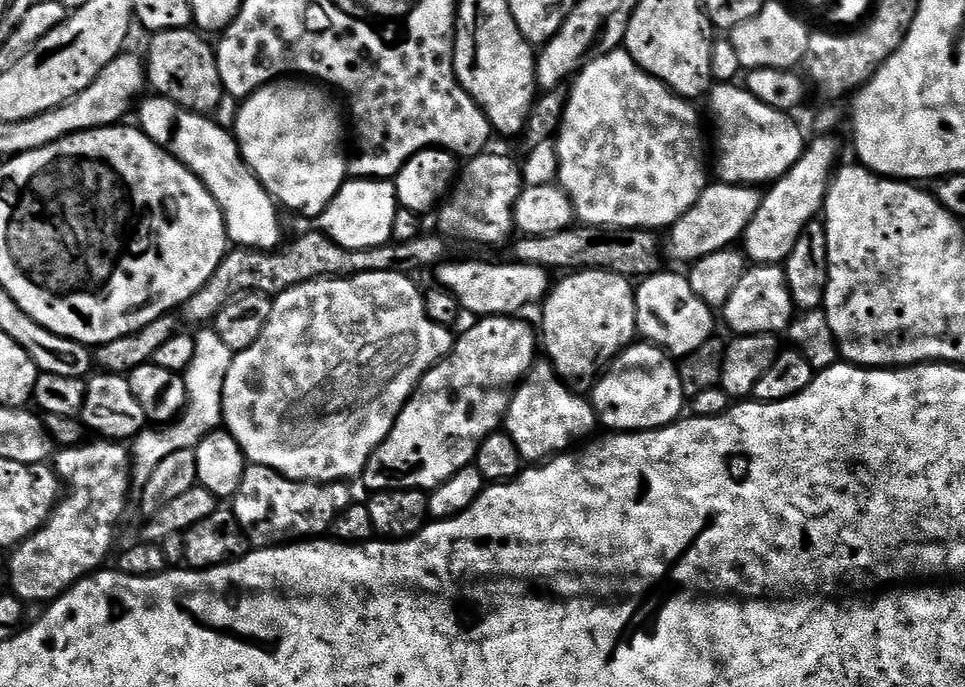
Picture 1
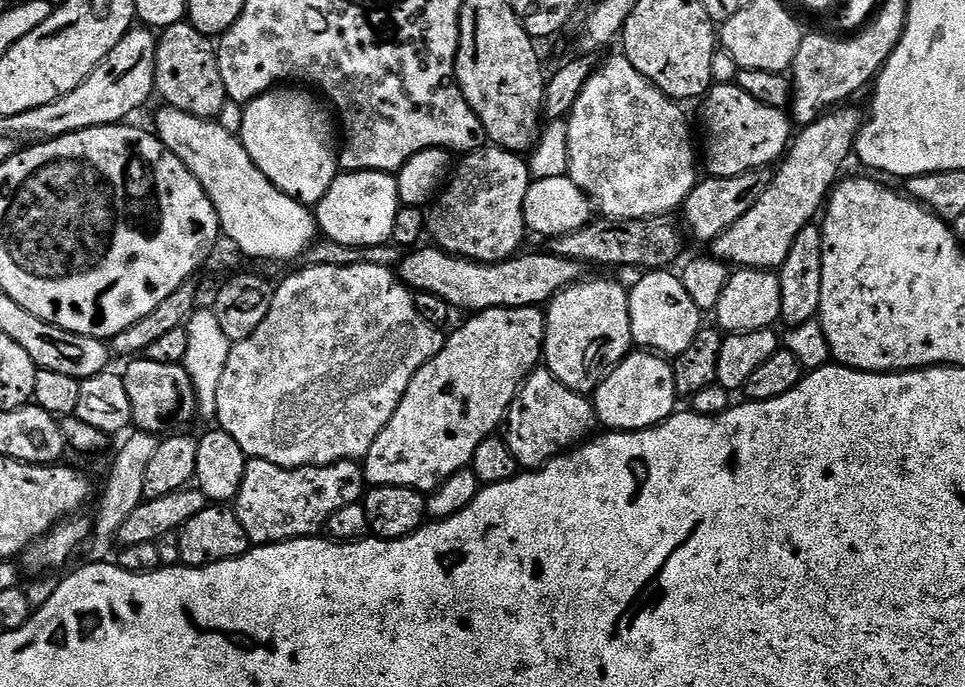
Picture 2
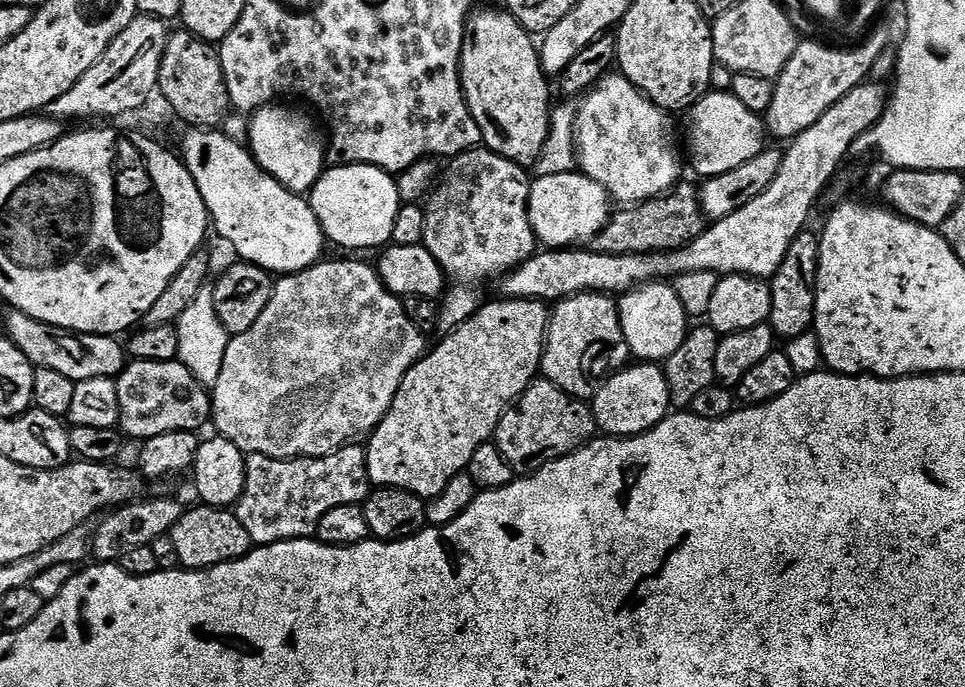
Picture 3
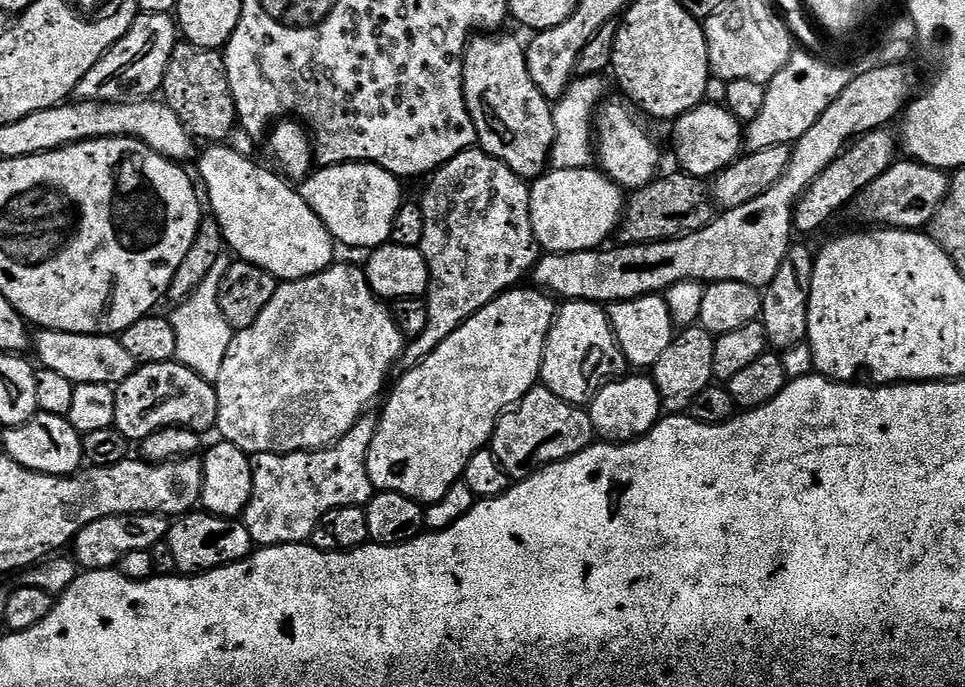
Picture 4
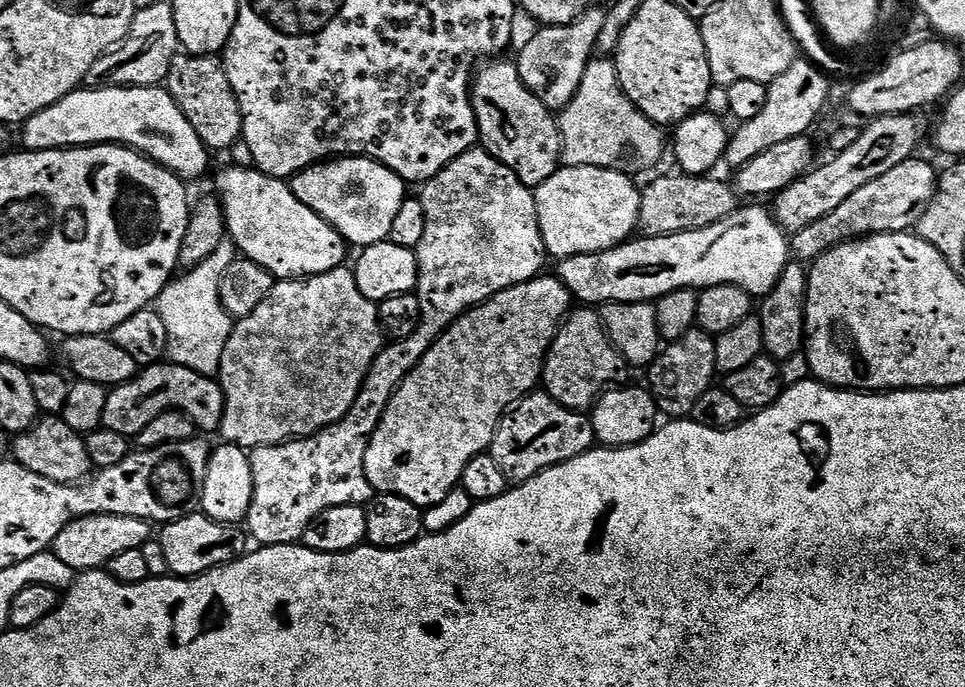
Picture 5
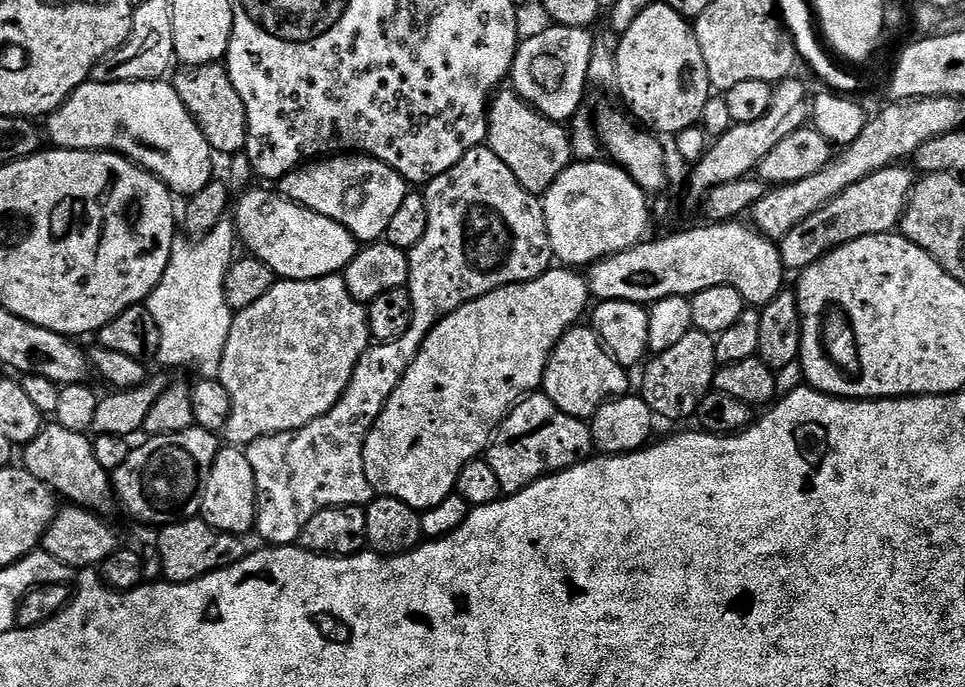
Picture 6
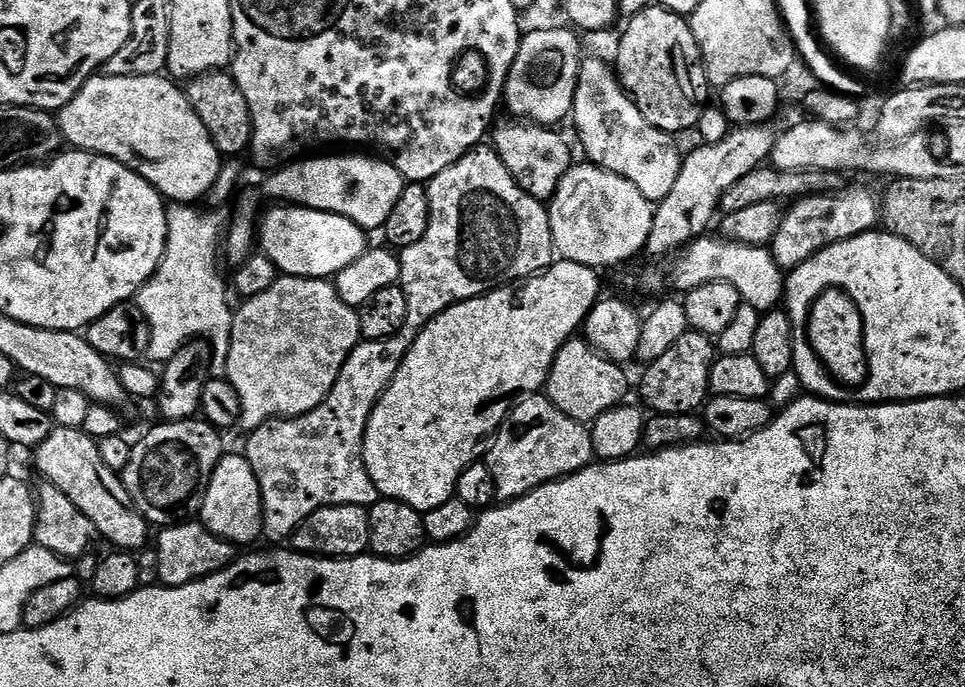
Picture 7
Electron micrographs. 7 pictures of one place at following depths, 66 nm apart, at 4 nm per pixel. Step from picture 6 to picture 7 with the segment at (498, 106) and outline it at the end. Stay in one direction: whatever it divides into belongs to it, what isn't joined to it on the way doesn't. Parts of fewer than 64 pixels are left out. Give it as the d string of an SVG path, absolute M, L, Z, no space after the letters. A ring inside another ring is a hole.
M512 122L514 124L497 123L494 128L496 153L502 158L506 170L530 194L541 202L551 201L564 177L574 166L572 148L551 127L541 127L535 123Z

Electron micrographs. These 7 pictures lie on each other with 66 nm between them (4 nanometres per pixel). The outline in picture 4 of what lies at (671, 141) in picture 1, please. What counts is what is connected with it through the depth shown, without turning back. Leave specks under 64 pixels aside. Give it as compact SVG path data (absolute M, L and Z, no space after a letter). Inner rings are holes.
M623 99L620 100L614 101L613 104L605 103L597 111L594 140L598 145L598 164L602 171L621 188L635 190L644 188L651 180L656 179L660 148L656 145L655 138L648 133L647 126L643 124L645 121Z

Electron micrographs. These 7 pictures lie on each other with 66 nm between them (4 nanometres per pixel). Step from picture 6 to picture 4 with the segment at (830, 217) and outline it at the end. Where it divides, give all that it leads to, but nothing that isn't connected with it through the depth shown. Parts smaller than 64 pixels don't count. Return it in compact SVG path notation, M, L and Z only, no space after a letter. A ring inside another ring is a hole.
M900 158L859 192L850 205L850 212L864 226L924 230L931 225L934 214L938 214L938 206L942 206L946 198L949 179L945 169L926 166L911 158Z

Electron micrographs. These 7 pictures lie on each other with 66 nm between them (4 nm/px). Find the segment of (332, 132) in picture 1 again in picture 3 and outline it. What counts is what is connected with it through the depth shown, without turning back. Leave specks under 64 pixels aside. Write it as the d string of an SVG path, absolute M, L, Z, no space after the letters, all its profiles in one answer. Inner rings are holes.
M284 106L259 108L251 113L252 125L248 128L247 147L253 158L259 162L261 170L270 174L282 186L297 194L311 193L318 178L326 171L326 144L312 129L308 120L303 120L296 112Z

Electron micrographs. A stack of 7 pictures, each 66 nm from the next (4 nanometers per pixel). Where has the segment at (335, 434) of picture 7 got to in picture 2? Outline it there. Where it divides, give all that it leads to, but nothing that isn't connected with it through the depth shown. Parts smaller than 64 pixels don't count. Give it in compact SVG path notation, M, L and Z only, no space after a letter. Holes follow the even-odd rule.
M485 146L469 152L460 165L455 165L446 187L431 205L426 216L426 232L431 243L443 248L452 256L463 256L466 260L477 260L479 264L497 264L510 260L521 251L526 237L524 203L528 187L533 178L529 172L529 161L523 155L508 152L505 148ZM249 459L244 465L244 477L234 501L234 511L253 545L283 544L285 540L315 537L334 510L361 503L365 491L364 470L355 460L340 460L337 464L327 464L325 468L283 468L274 462Z

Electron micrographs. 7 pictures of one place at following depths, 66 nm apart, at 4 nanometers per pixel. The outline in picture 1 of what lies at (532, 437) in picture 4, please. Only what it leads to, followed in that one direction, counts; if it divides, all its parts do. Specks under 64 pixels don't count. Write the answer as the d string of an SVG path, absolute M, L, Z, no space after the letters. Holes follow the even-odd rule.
M548 360L537 361L513 391L504 415L504 430L514 439L525 463L538 464L562 454L576 443L587 439L586 436L597 428L596 410L591 401L574 392L577 391L557 375Z

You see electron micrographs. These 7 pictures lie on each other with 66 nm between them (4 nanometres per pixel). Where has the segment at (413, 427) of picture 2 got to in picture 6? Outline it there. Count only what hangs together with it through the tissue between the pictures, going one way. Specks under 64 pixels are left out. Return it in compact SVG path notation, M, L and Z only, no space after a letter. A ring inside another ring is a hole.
M553 266L547 272L543 272L538 278L527 280L521 284L507 284L482 298L472 300L468 304L462 305L458 310L454 310L448 316L444 316L430 330L426 342L418 350L410 370L398 382L394 394L386 402L382 414L374 422L370 434L364 443L364 465L366 466L366 478L370 482L373 493L382 496L393 496L402 502L406 502L412 508L423 510L438 506L447 496L453 495L456 491L458 474L468 463L474 459L483 457L489 444L492 443L492 437L505 416L524 399L525 396L533 395L543 385L544 371L548 365L548 359L552 356L552 351L556 344L572 328L581 323L580 315L587 313L590 308L590 293L588 291L588 281L579 271L573 270L568 266Z

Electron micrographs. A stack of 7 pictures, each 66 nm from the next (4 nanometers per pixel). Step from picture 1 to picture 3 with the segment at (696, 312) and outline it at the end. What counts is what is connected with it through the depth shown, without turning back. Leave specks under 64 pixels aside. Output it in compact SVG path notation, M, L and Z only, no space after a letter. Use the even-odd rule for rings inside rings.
M668 282L642 284L619 297L622 334L629 353L640 362L663 362L682 346L690 331L690 318L678 299L675 287Z

